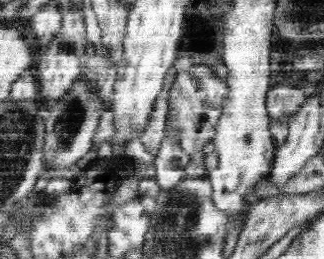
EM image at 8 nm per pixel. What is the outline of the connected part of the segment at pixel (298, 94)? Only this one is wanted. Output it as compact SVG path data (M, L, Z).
M271 84L265 92L266 109L270 117L287 121L305 98L305 93L292 84Z

